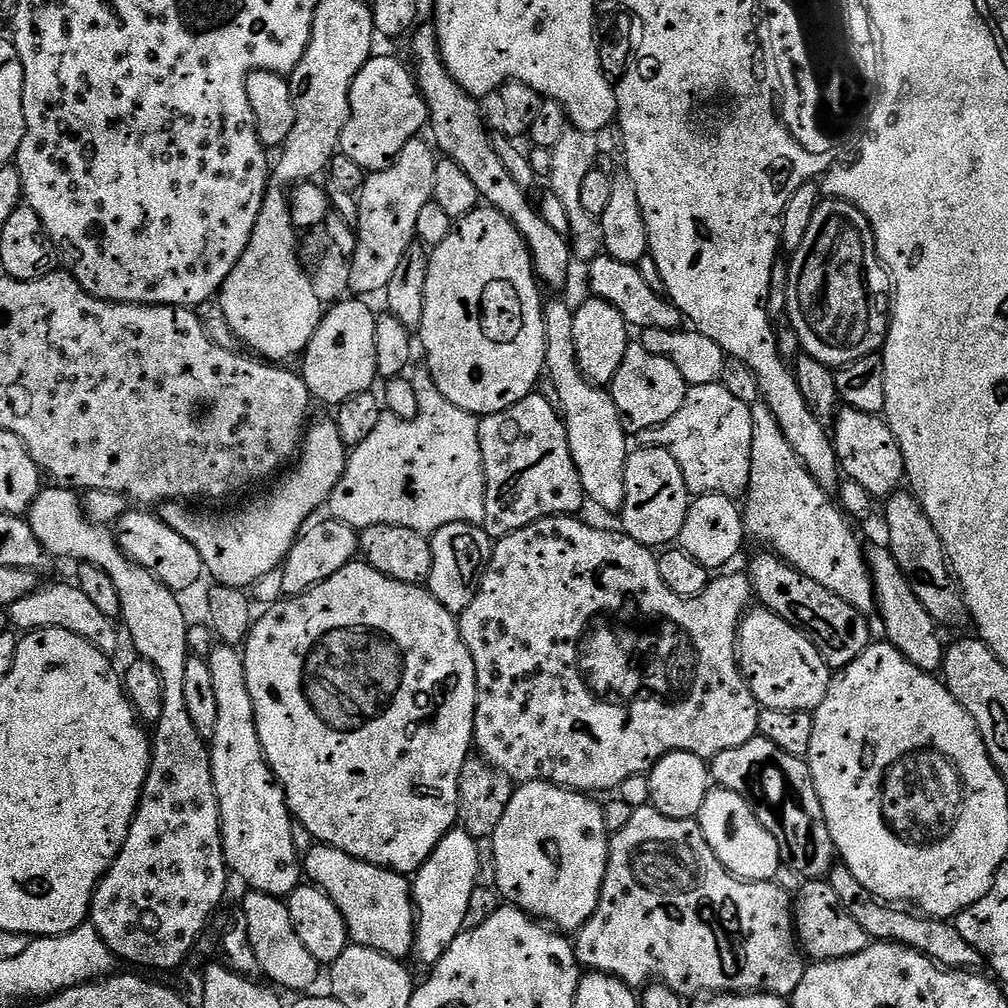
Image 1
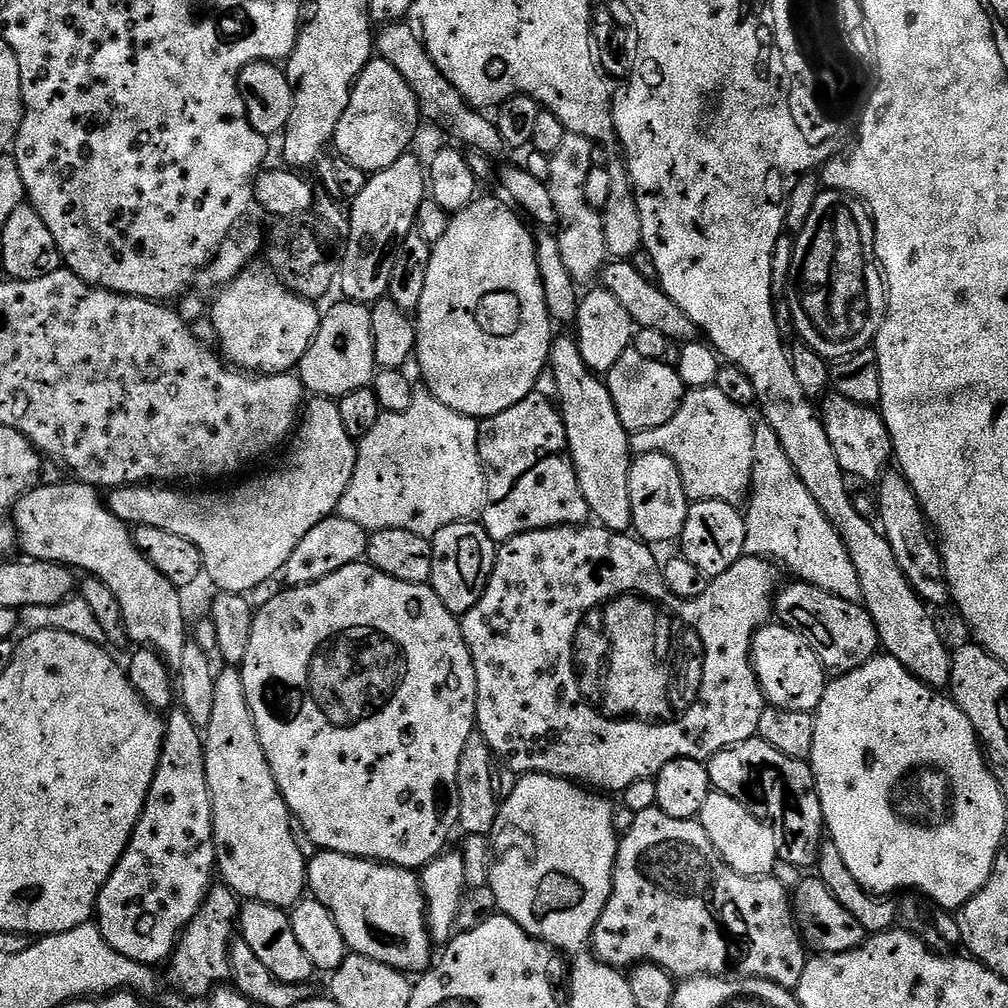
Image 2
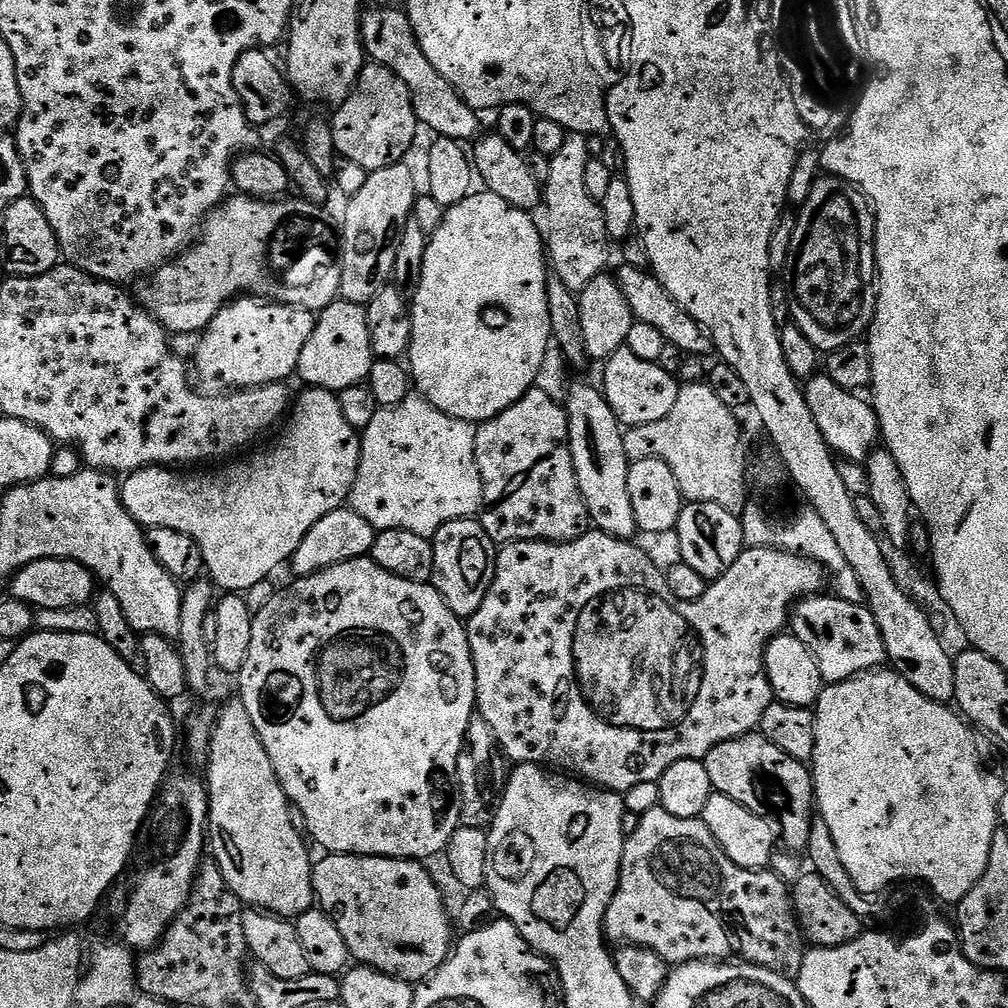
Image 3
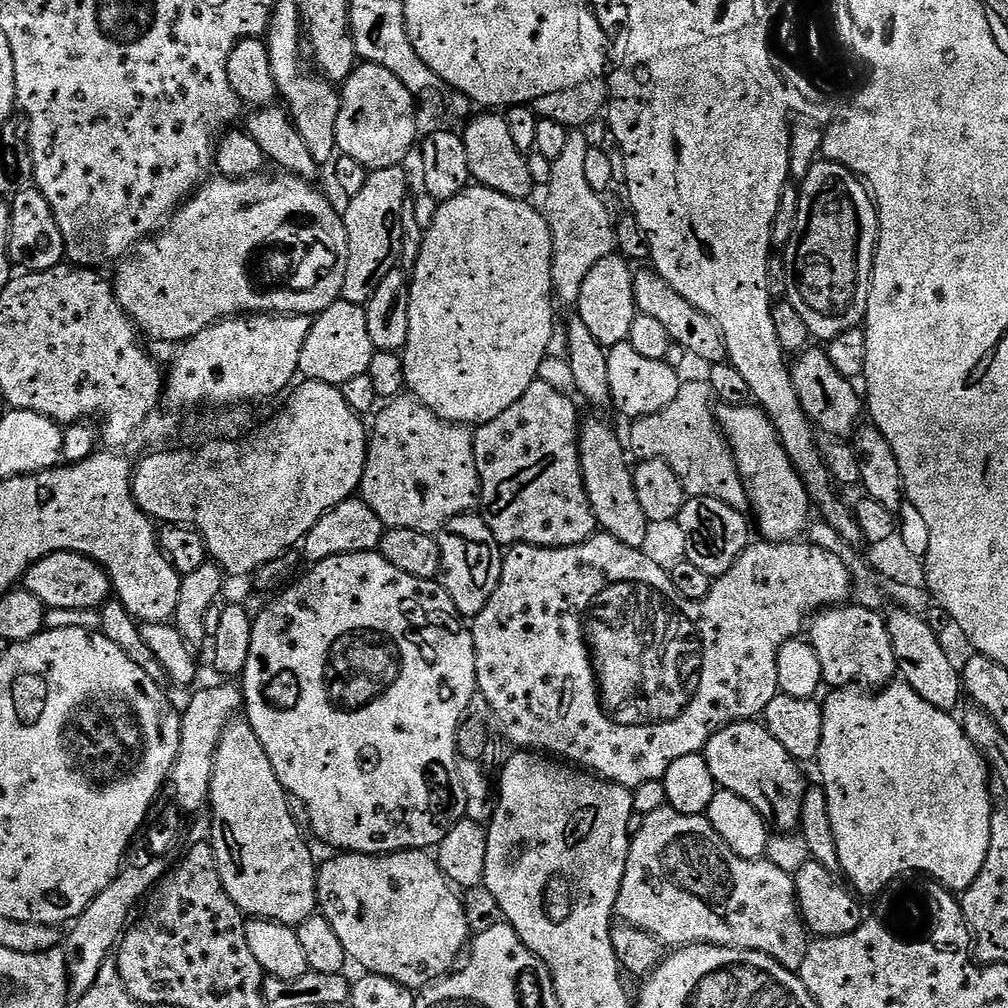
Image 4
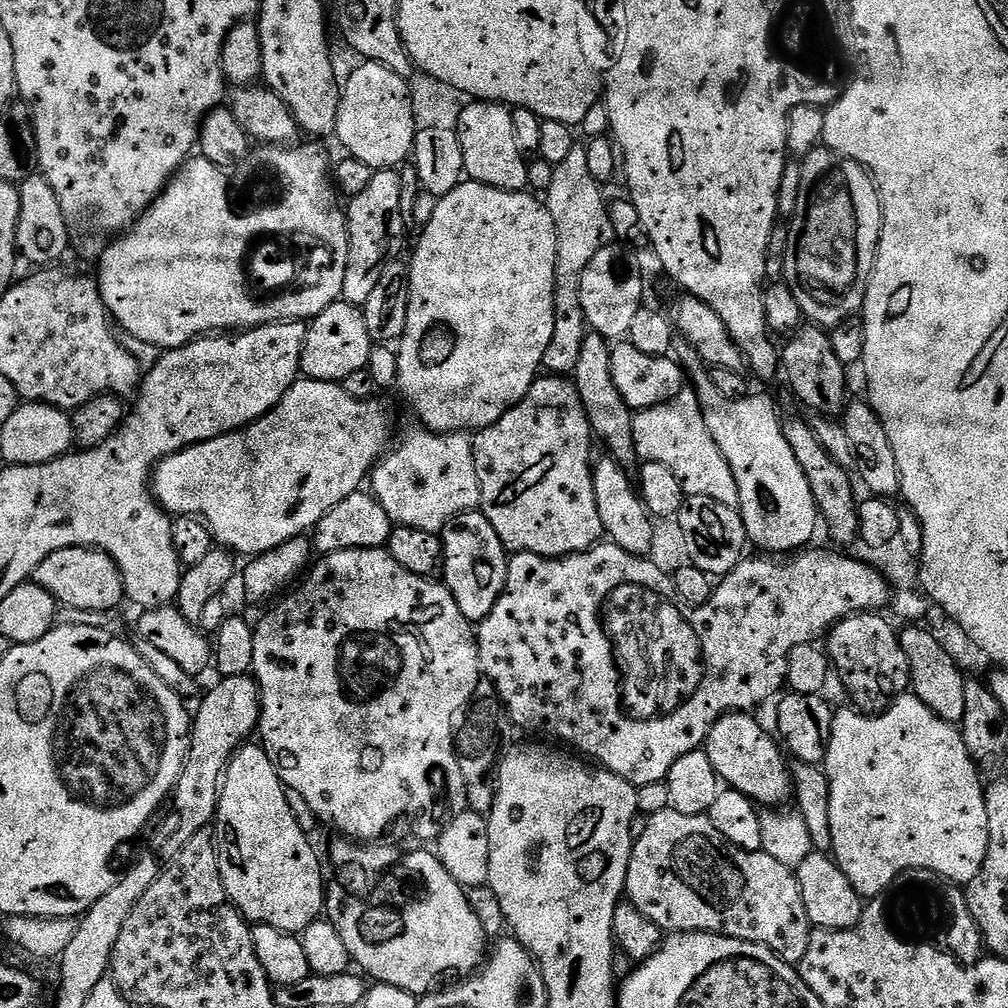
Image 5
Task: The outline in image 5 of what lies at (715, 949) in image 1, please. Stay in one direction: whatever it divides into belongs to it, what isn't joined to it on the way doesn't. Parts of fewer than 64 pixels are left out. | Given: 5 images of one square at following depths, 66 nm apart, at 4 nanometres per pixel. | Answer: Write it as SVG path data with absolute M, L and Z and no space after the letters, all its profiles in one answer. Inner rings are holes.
M669 806L643 822L644 829L641 832L639 829L632 845L624 890L627 903L646 914L646 918L650 918L650 922L654 922L661 933L713 932L719 936L766 946L787 964L798 966L802 962L814 929L808 921L806 905L802 902L802 890L793 869L782 866L782 862L770 858L770 854L763 850L747 852L734 846L722 838L718 830L714 830L707 815L678 814L678 810Z

